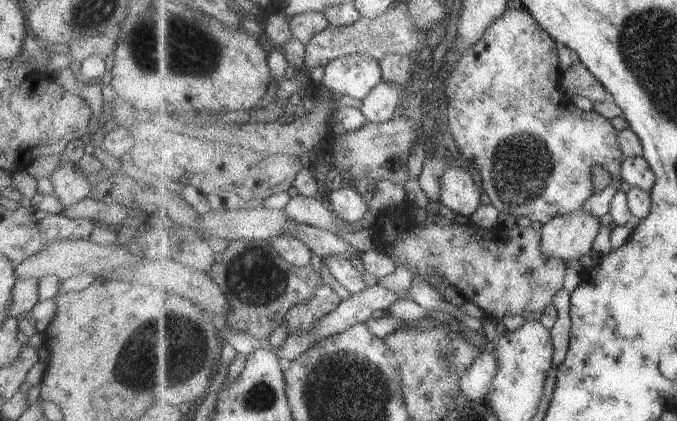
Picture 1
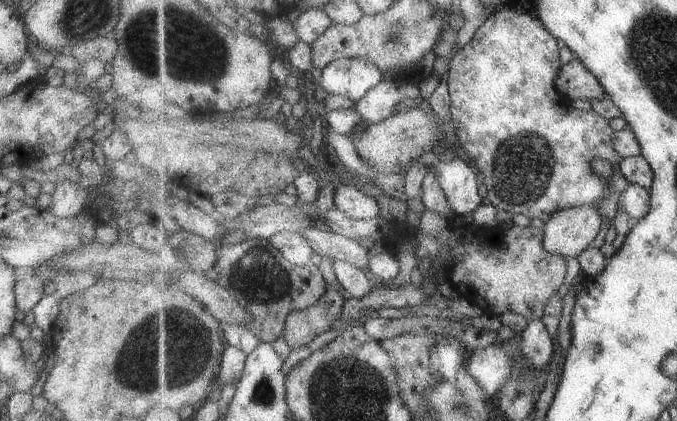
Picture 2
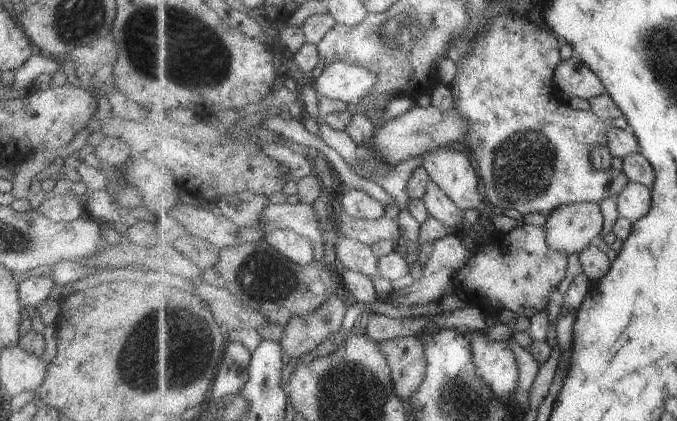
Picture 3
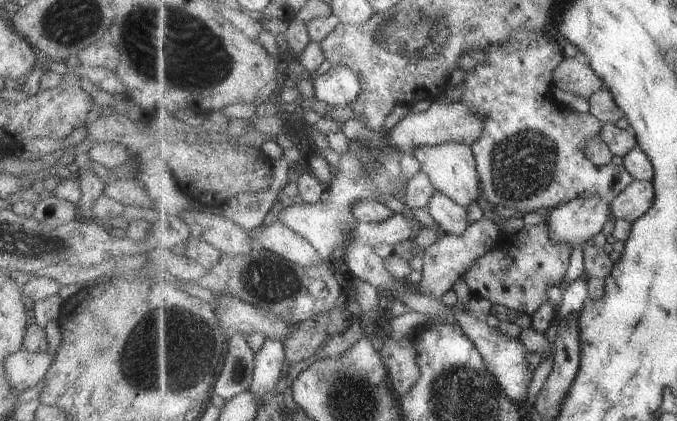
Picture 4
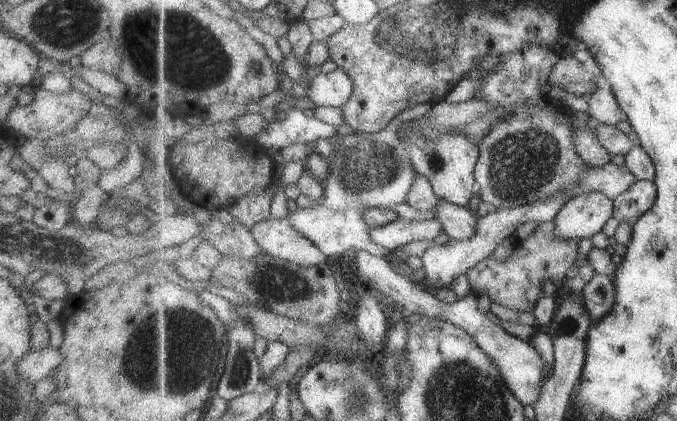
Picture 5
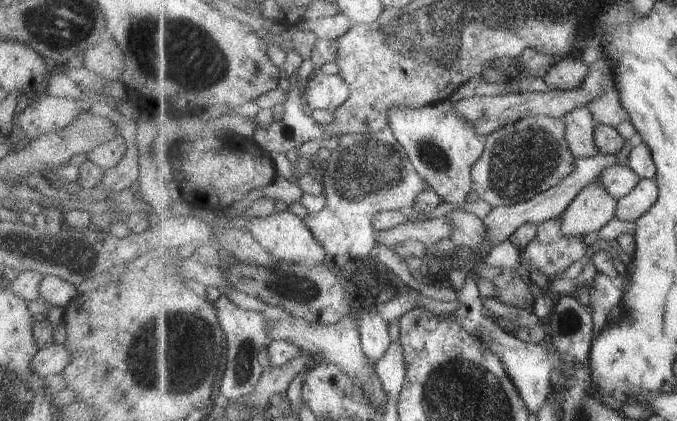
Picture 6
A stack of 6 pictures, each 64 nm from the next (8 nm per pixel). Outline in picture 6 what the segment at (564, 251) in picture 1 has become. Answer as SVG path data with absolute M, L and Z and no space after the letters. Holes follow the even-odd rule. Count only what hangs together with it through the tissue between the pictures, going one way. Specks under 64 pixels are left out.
M599 182L586 186L562 214L562 233L587 236L616 216L618 200Z

